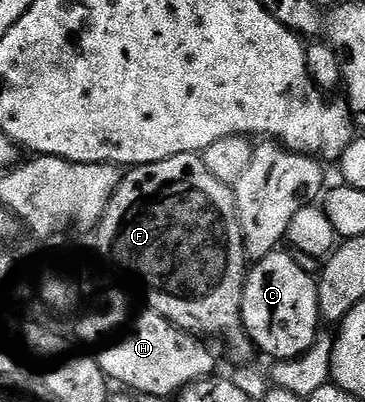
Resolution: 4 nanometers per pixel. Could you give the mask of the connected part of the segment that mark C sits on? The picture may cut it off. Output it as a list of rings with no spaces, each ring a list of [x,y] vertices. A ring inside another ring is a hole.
[[[275,250],[249,269],[246,285],[242,291],[242,327],[245,328],[251,345],[275,361],[296,359],[303,356],[315,345],[320,335],[318,311],[318,286],[315,277],[300,270],[289,251]]]

